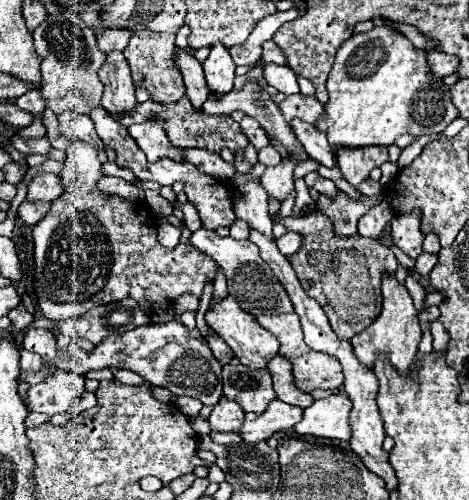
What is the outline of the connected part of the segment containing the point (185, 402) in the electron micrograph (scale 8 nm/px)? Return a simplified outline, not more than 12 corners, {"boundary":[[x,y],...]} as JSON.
{"boundary":[[179,397],[177,407],[195,419],[203,407],[199,399]]}

